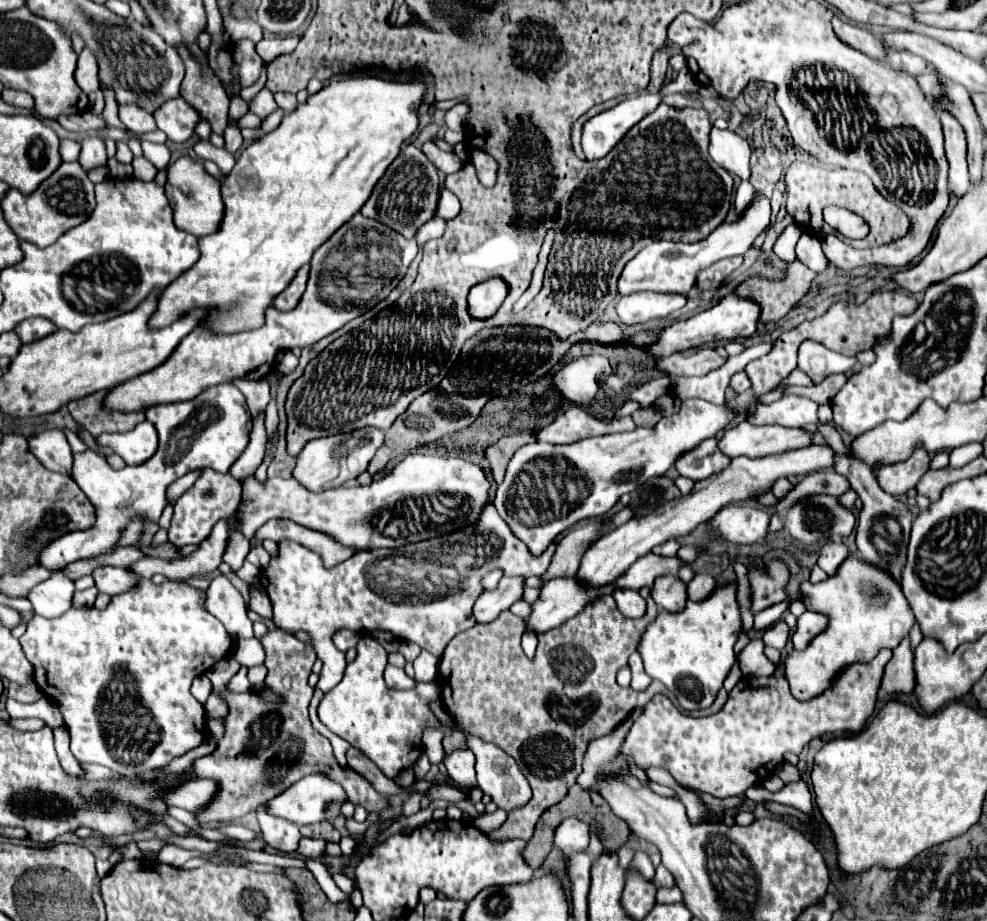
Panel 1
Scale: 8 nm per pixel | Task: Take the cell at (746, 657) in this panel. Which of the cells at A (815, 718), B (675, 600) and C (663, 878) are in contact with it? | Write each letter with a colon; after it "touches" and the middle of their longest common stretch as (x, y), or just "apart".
A: touches (757, 676)
B: apart
C: apart

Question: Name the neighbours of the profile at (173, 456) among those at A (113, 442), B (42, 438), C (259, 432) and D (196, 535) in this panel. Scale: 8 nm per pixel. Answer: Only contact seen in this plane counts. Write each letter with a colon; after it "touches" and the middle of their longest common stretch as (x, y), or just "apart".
A: touches (156, 449)
B: touches (72, 463)
C: touches (246, 445)
D: touches (215, 470)

